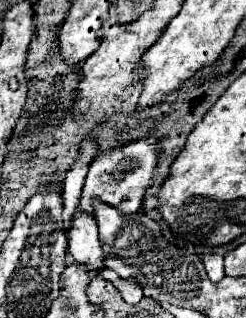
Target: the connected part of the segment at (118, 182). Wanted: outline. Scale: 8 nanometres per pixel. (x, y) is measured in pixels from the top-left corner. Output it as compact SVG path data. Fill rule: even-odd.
M149 137L149 139L133 141L133 143L125 145L123 149L113 149L113 151L101 153L91 163L89 173L85 177L79 211L85 211L89 217L95 217L93 203L97 199L101 203L117 207L123 215L137 213L141 207L143 195L145 195L145 189L151 183L151 175L155 175L155 171L157 171L157 147L161 147L161 143L153 137Z

